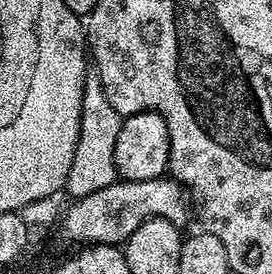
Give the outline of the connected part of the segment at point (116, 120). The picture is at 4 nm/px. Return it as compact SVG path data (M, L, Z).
M97 76L87 77L84 88L82 89L82 119L80 120L80 136L76 144L76 156L72 156L72 168L68 168L66 177L65 193L70 193L71 199L83 198L88 196L88 192L96 192L108 184L112 184L118 178L118 169L114 163L114 153L116 152L116 136L122 127L123 115L108 104L108 96L104 96L102 82Z

